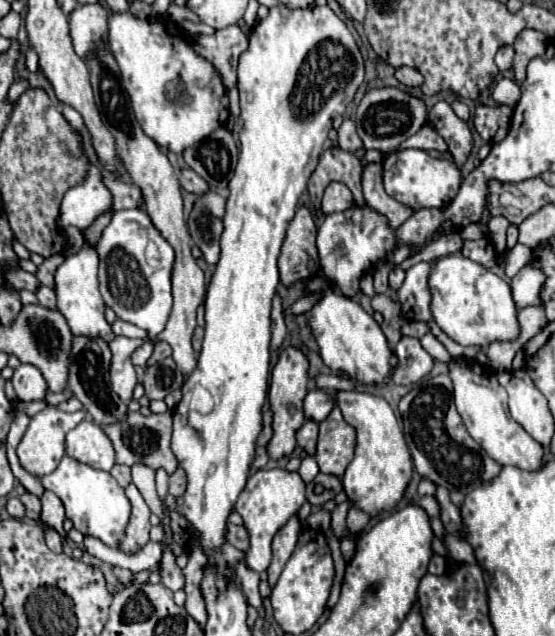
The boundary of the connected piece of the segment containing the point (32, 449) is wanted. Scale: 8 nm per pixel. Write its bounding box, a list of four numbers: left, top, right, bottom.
[17,405,85,477]

